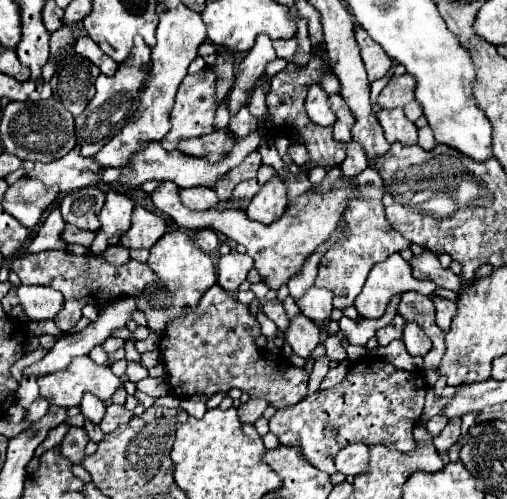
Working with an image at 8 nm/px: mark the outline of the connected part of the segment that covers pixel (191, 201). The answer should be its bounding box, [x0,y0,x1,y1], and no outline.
[180,187,220,211]

